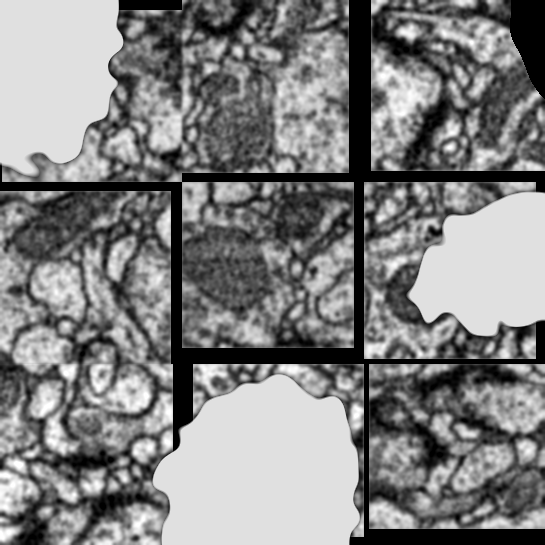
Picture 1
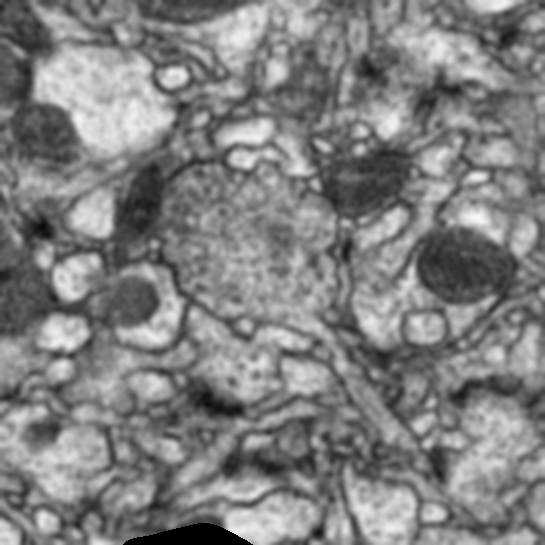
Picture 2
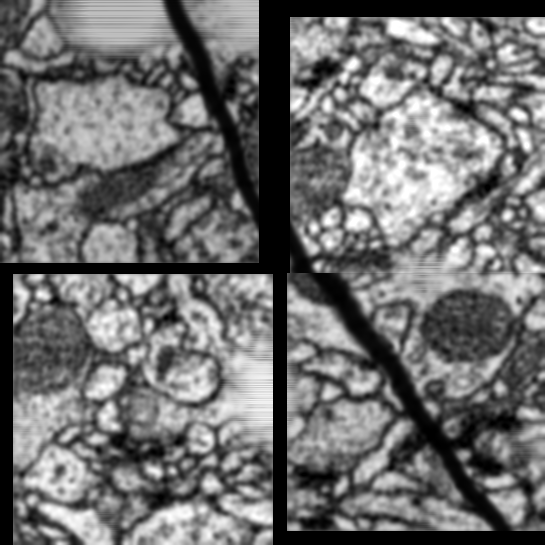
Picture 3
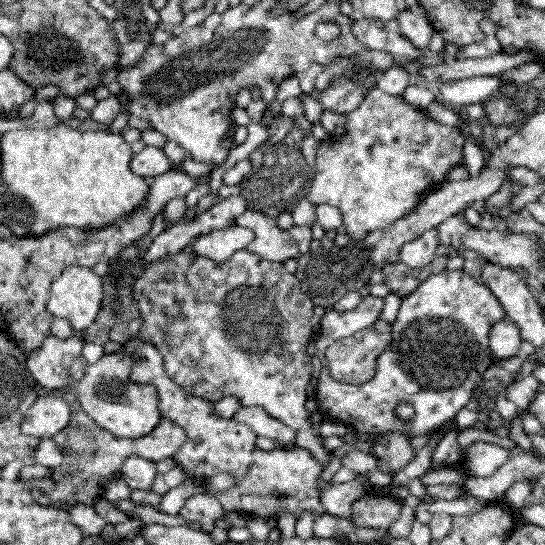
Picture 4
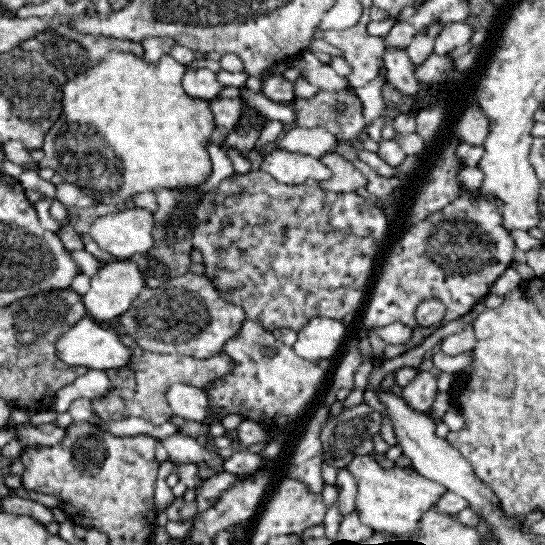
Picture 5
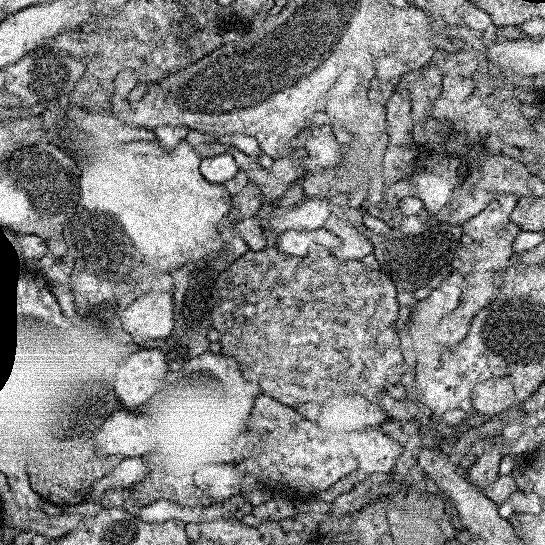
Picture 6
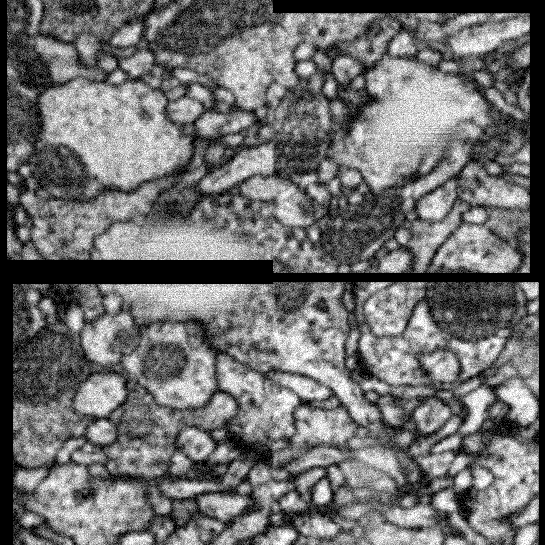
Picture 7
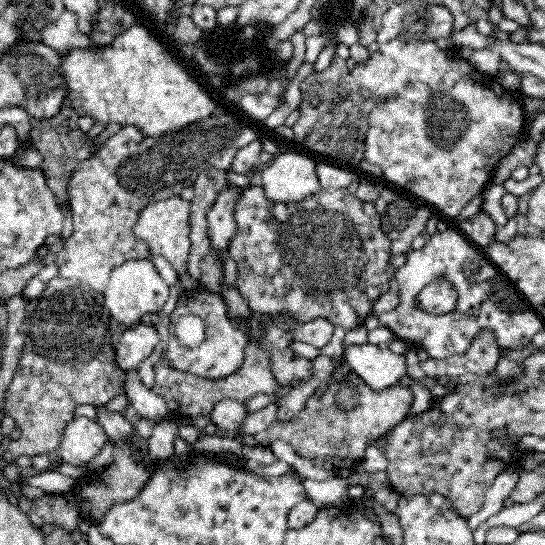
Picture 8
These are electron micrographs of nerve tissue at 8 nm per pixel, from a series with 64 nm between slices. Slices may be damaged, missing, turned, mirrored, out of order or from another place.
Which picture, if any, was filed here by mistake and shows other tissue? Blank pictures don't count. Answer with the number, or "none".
none

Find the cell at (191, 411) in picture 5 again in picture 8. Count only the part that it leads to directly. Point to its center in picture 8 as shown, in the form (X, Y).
(229, 415)

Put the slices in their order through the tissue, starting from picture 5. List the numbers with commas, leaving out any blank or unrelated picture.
5, 6, 2, 7, 4, 3, 1, 8

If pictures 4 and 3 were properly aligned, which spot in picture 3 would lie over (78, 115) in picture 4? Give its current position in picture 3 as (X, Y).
(119, 67)

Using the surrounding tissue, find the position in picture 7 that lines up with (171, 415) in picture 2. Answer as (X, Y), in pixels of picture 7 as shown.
(209, 472)

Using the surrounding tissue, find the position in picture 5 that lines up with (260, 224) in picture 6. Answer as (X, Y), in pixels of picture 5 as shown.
(245, 145)

